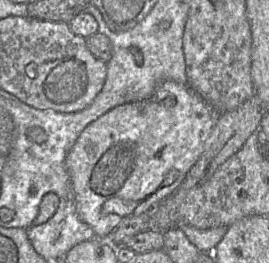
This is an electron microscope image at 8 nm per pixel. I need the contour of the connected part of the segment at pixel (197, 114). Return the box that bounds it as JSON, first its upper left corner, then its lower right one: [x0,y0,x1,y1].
[65,80,217,241]

